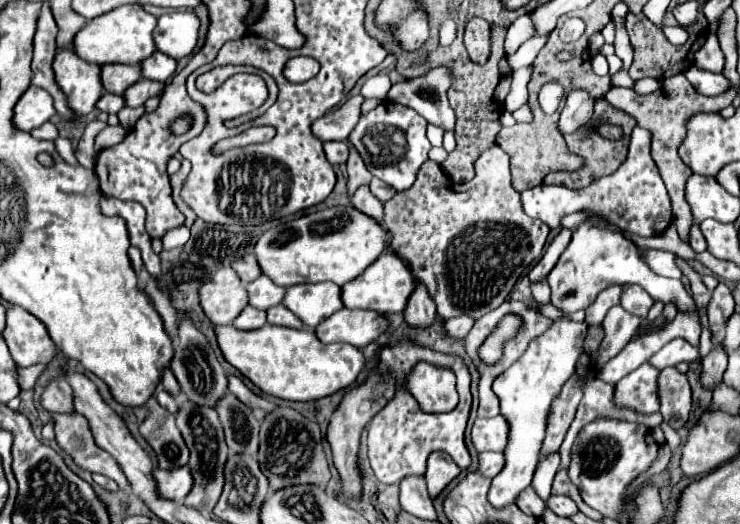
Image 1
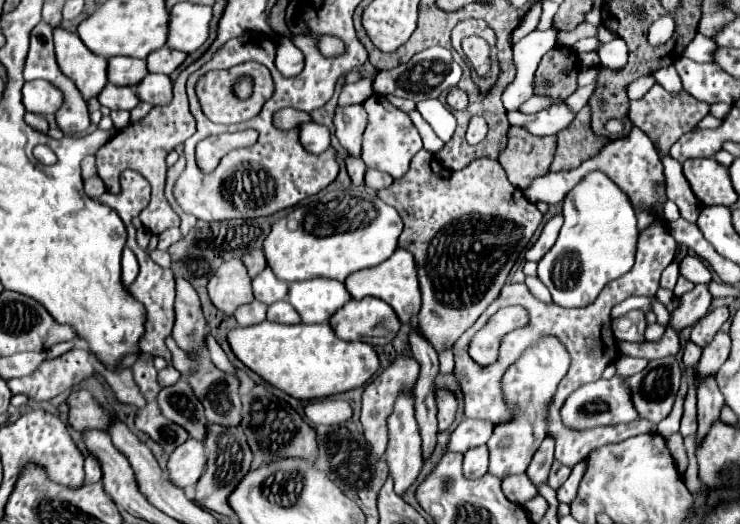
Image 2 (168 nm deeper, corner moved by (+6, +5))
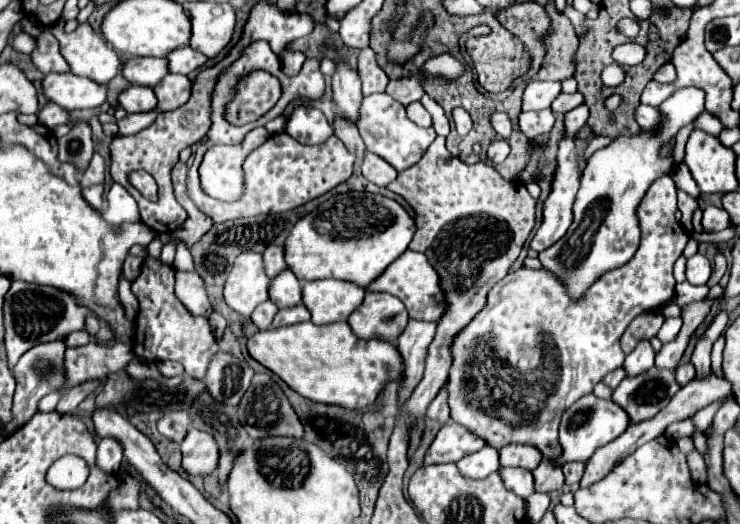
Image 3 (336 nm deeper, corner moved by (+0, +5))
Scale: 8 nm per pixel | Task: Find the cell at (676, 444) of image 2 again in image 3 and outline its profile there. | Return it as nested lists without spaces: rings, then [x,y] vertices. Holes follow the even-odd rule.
[[[693,448],[693,450],[687,454],[687,466],[689,466],[689,472],[691,472],[693,482],[705,484],[707,470],[705,470],[705,462],[703,462],[703,456],[699,454],[699,450]]]

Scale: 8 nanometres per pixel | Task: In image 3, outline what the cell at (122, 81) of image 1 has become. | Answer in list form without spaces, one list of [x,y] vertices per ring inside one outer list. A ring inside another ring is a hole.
[[[129,58],[121,66],[121,74],[129,84],[155,86],[167,74],[165,58]]]

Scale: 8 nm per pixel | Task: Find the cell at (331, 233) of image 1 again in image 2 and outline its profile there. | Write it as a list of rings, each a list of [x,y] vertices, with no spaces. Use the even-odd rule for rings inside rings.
[[[365,186],[337,192],[321,190],[319,194],[299,202],[289,216],[273,224],[263,250],[269,268],[285,282],[311,280],[319,276],[343,282],[349,274],[387,260],[397,250],[401,230],[401,216],[393,206],[377,198],[377,192]]]

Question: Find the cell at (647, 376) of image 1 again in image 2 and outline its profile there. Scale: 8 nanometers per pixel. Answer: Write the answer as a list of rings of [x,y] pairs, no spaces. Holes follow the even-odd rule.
[[[613,376],[611,380],[597,380],[575,390],[561,408],[561,420],[565,426],[573,430],[591,430],[595,426],[615,426],[621,422],[633,422],[637,412],[633,408],[629,388],[625,386],[625,378]]]

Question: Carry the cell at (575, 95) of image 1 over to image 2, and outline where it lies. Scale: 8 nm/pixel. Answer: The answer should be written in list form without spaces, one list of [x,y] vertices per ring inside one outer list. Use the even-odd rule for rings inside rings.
[[[559,104],[559,106],[551,106],[549,110],[535,112],[535,114],[509,112],[507,118],[513,126],[517,124],[517,126],[529,130],[531,134],[547,136],[547,134],[557,134],[559,130],[567,128],[571,124],[571,120],[575,118],[575,114],[569,112],[565,104]]]

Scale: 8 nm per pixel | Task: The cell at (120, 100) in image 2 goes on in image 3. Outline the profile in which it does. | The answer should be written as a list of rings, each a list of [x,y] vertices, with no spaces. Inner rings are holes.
[[[129,86],[117,96],[117,100],[127,112],[149,112],[157,106],[157,98],[147,86]]]

